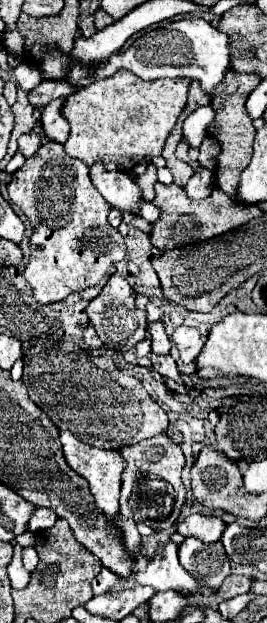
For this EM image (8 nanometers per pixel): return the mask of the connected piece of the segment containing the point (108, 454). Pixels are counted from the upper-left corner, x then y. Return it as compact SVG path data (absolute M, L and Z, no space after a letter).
M63 430L61 432L61 444L63 444L63 454L67 464L89 482L89 488L97 500L97 506L105 512L105 518L109 520L111 528L119 528L115 524L115 516L119 512L119 488L121 488L121 472L125 470L125 460L117 450L101 450L95 448L83 440L79 440L77 436L73 436L71 432Z

